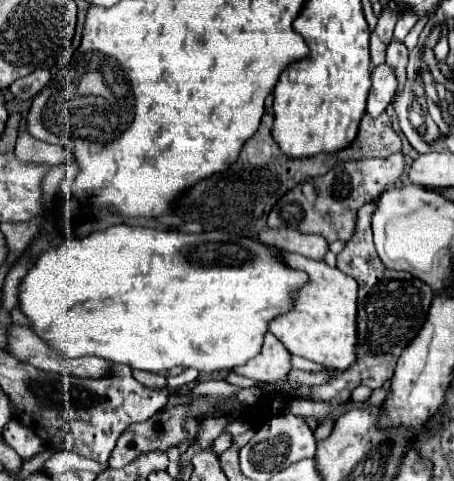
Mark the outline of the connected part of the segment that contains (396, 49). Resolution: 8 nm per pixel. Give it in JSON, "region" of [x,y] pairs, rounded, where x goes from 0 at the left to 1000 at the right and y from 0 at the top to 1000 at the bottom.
{"region":[[[866,79],[861,91],[852,96],[852,133],[870,141],[870,154],[874,154],[874,166],[879,166],[879,183],[888,183],[888,175],[892,175],[896,112],[901,112],[901,104],[892,100],[892,91],[874,87],[870,79]]]}

